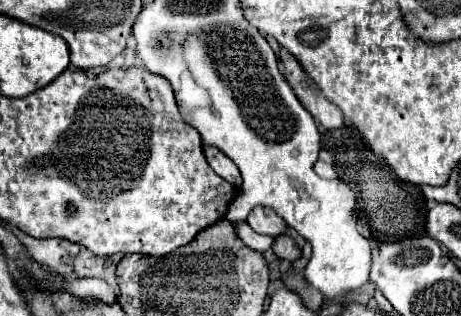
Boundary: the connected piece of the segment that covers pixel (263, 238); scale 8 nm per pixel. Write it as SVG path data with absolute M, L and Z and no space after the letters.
M237 223L237 225L235 225L235 231L237 231L239 239L241 239L247 247L251 247L251 249L255 249L255 251L259 251L259 253L263 253L263 251L267 251L267 249L271 247L273 237L255 233L247 223Z

